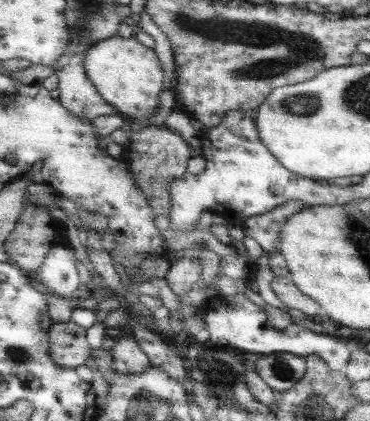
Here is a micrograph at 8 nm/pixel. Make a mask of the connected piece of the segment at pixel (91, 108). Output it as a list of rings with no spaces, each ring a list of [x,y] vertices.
[[[82,63],[75,66],[64,65],[54,71],[58,84],[57,100],[74,117],[94,119],[100,115],[114,115],[117,111],[100,97],[94,85],[90,83]]]

